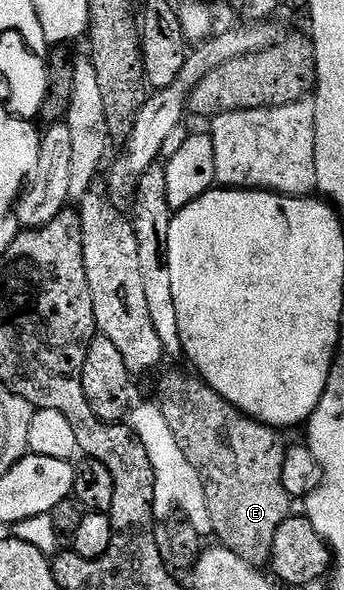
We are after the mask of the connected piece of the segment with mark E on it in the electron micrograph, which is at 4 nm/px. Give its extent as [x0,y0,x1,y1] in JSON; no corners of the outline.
[156,373,291,567]

